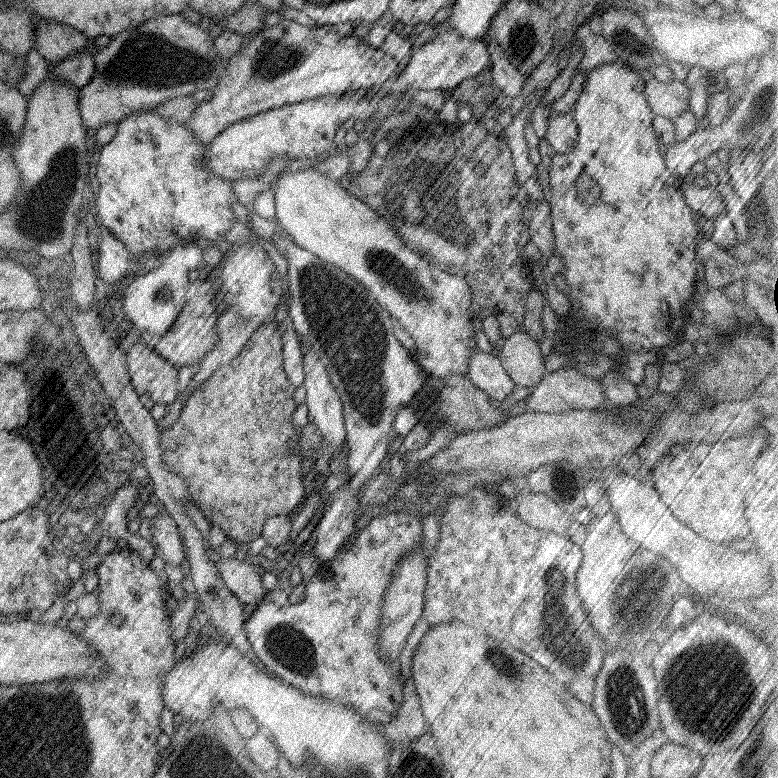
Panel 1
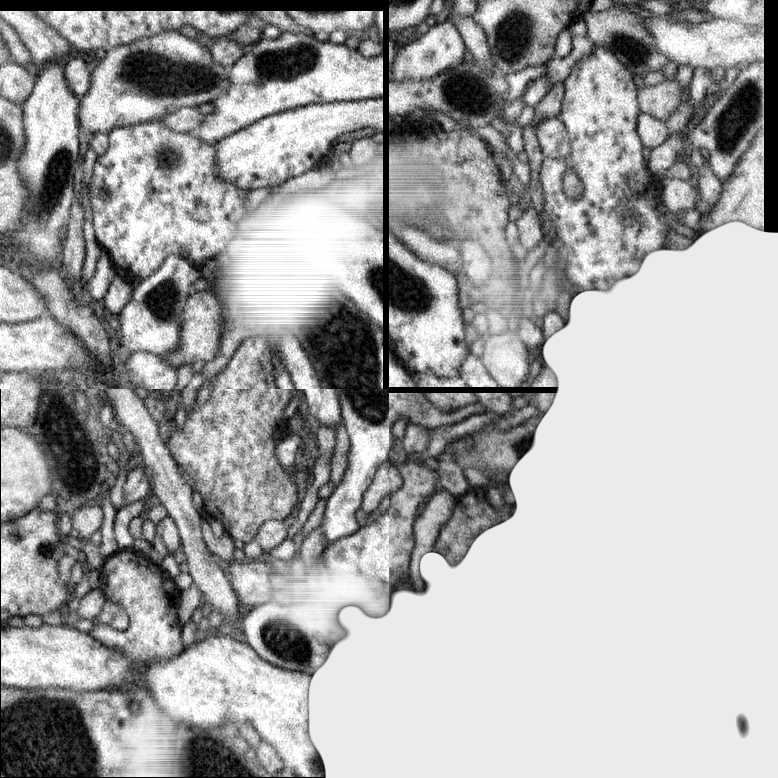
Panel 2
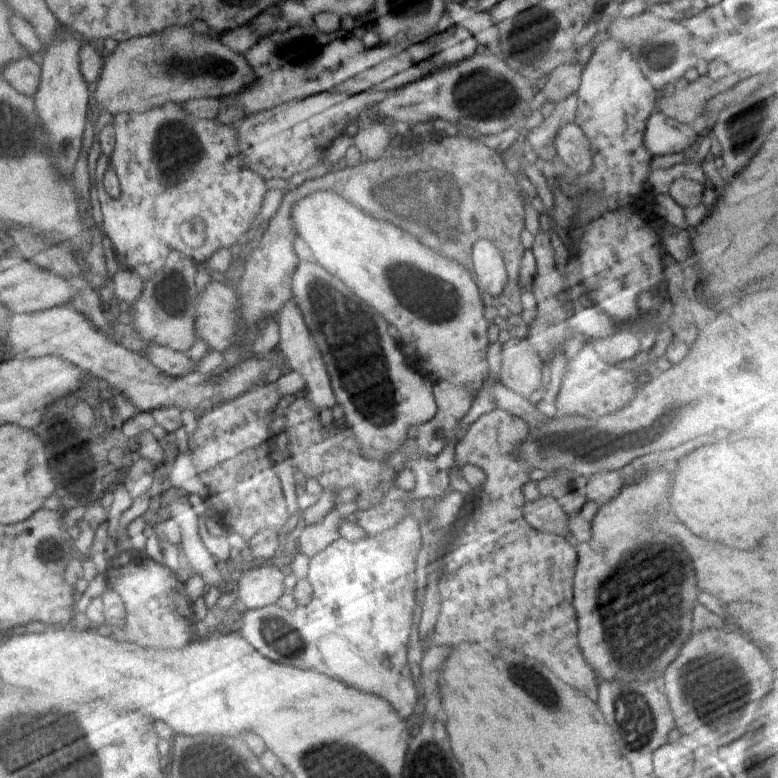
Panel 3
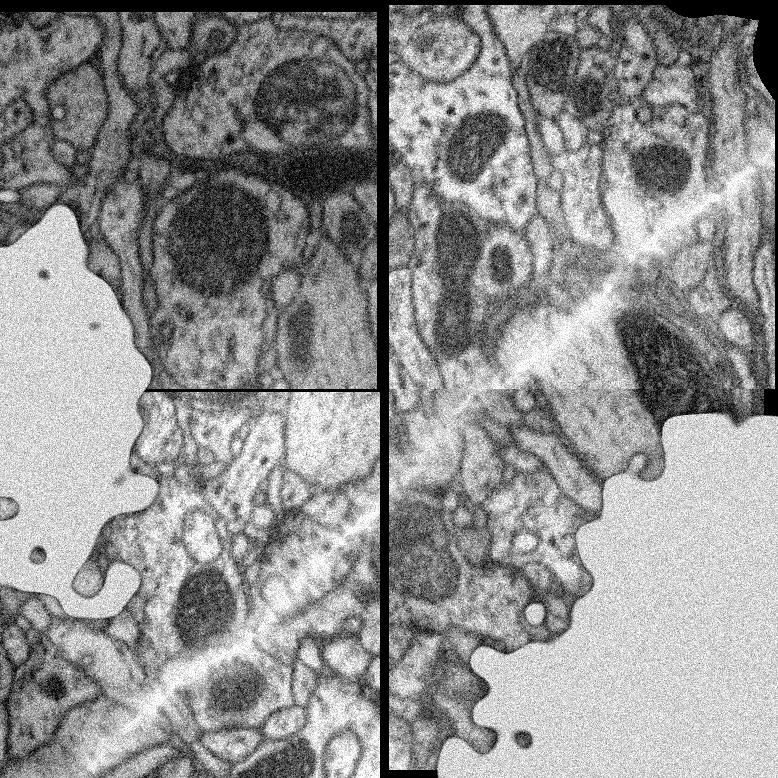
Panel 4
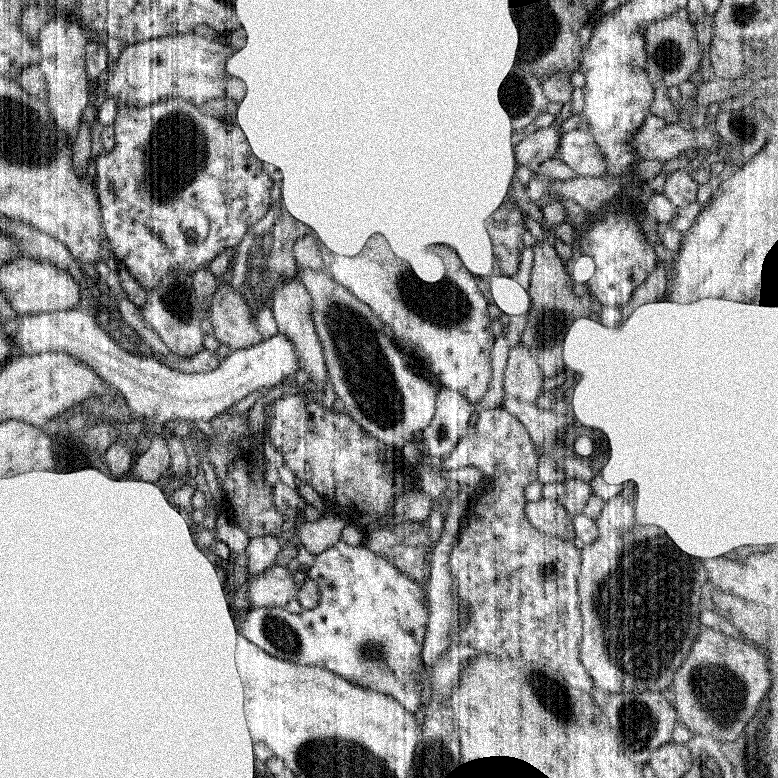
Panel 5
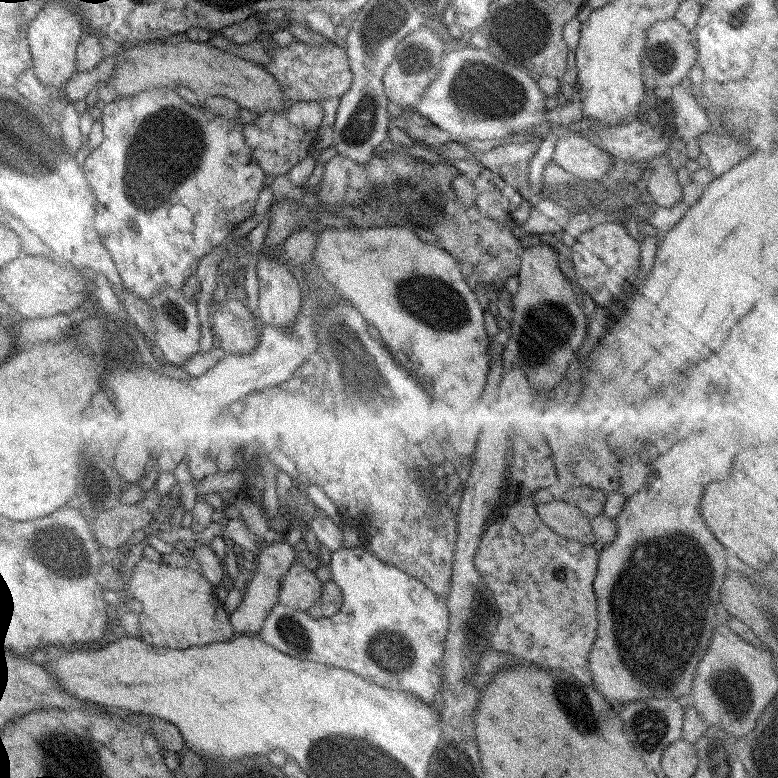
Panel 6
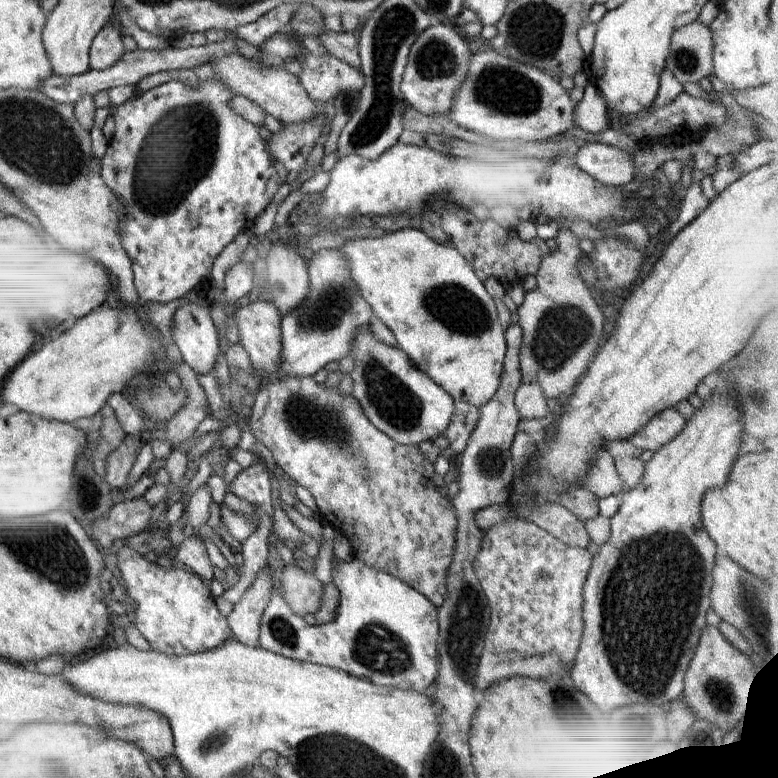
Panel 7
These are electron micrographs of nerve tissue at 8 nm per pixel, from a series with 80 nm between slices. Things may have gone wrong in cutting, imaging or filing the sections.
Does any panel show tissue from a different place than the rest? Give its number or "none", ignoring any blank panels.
4

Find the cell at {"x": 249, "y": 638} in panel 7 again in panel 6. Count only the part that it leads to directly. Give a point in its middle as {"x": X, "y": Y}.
{"x": 249, "y": 618}

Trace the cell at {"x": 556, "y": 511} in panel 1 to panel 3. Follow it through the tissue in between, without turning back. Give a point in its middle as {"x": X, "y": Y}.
{"x": 546, "y": 515}

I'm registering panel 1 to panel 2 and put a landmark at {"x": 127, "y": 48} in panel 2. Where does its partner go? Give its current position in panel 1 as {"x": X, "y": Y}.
{"x": 134, "y": 37}

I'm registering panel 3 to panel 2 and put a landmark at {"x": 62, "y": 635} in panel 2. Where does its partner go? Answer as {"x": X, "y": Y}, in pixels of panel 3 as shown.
{"x": 62, "y": 636}

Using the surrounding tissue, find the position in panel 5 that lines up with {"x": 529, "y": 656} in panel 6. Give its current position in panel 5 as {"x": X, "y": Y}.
{"x": 517, "y": 656}

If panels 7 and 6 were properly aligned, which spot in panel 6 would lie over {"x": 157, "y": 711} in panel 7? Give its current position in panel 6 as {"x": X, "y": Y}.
{"x": 169, "y": 711}

